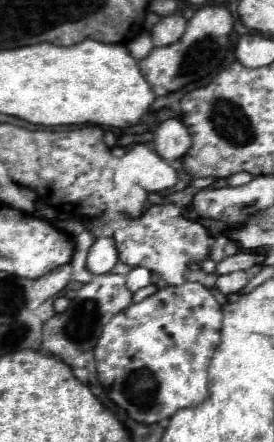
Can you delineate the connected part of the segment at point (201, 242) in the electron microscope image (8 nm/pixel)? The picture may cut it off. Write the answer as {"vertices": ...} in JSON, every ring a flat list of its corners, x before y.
{"vertices":[[158,204,150,206,136,220,118,220,118,216,110,216,108,222,114,228,114,240,118,244,120,262,130,266,144,266,150,272,160,274,168,286,180,286,184,282,184,272,192,262,200,262,208,258,212,238,194,220,186,220,180,214,180,208,174,204]]}

